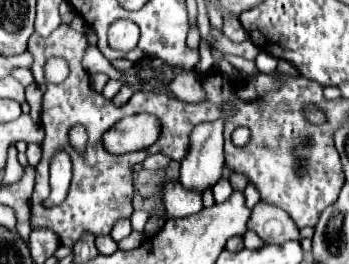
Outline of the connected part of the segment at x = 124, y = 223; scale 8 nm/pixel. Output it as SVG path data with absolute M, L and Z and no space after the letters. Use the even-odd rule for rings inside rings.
M119 220L119 222L113 226L113 230L111 230L111 238L113 238L115 242L123 240L123 238L129 236L129 234L131 234L131 224L129 224L129 220Z

